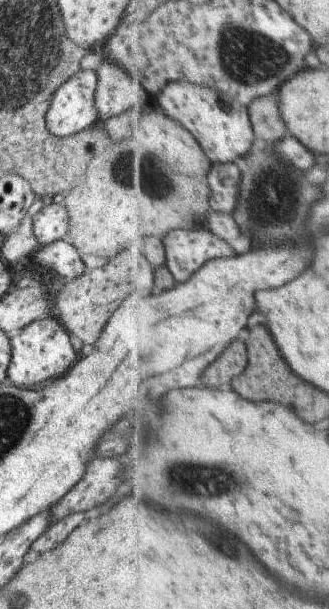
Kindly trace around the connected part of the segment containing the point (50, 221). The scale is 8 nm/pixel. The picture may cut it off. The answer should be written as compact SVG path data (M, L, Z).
M60 204L42 206L31 216L32 232L41 246L52 244L66 235L68 215Z

